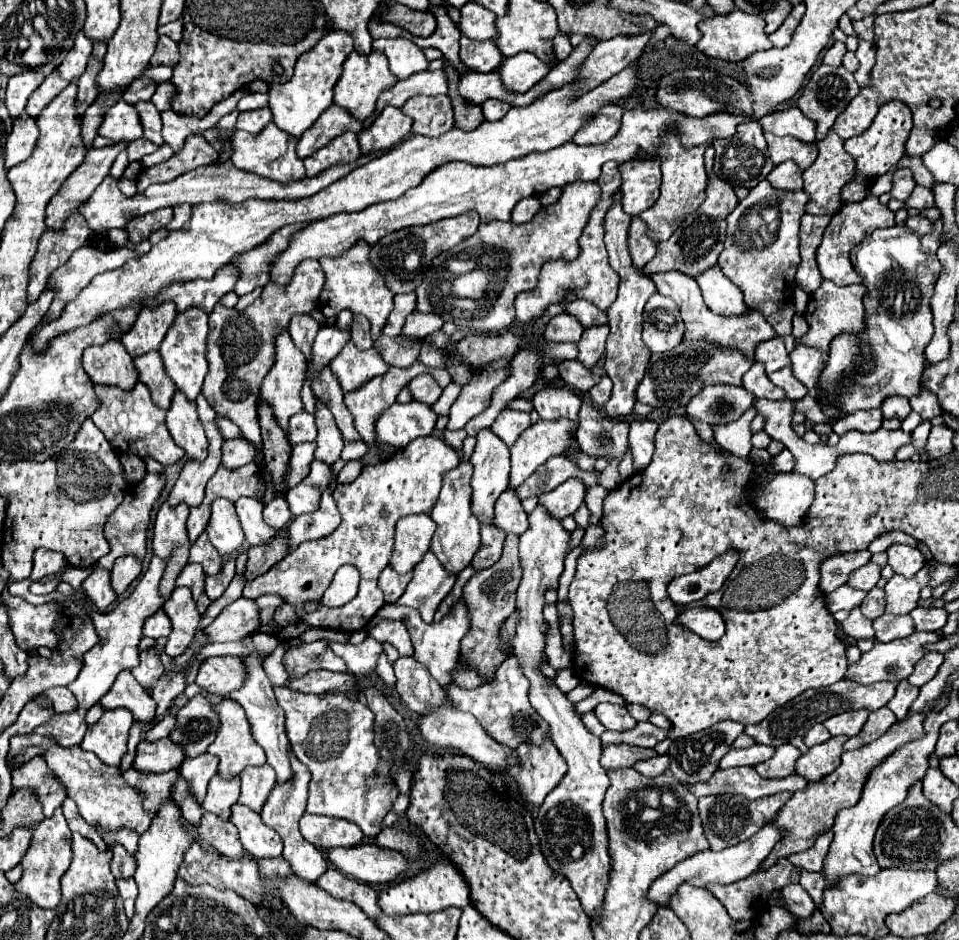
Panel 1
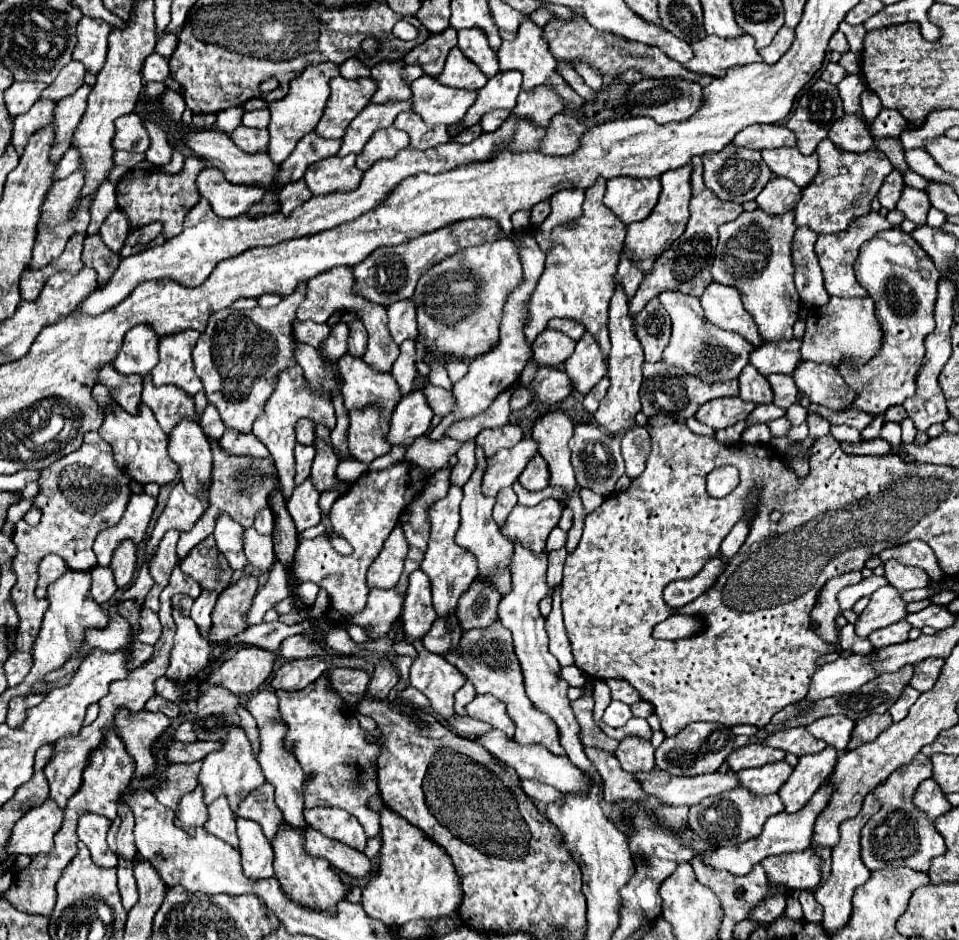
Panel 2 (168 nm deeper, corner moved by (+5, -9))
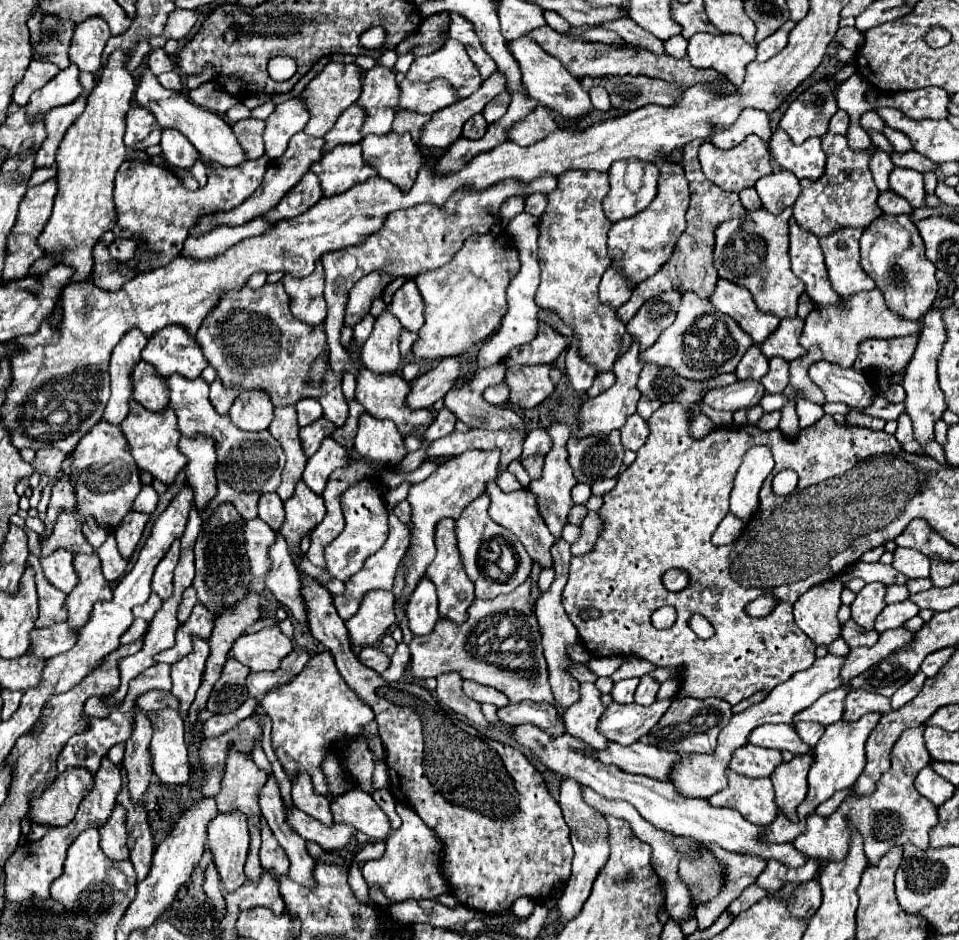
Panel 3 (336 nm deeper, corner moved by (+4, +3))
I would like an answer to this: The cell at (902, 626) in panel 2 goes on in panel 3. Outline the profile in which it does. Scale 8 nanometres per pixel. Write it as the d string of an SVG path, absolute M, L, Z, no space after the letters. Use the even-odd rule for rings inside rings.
M903 600L903 602L897 602L897 604L889 604L877 616L875 630L877 632L885 632L889 628L899 628L899 626L903 626L903 622L907 622L913 616L917 616L917 612L919 612L919 608L911 600Z

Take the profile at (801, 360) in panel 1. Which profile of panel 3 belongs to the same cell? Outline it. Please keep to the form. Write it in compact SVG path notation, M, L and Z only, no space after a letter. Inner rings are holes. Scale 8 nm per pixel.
M817 362L809 368L809 378L823 390L827 402L843 402L851 408L865 410L871 406L875 390L863 372L841 368L831 362Z

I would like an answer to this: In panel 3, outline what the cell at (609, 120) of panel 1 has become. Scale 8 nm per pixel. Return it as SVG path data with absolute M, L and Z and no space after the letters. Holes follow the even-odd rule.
M537 106L529 116L523 120L515 122L515 126L509 128L507 140L519 144L519 146L529 146L545 138L547 134L555 132L559 126L547 116L547 110L543 106Z

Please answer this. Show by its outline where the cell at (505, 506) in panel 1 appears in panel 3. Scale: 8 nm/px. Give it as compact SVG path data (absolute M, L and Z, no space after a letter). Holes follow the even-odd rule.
M503 472L499 478L497 478L497 486L505 492L513 492L513 490L523 490L523 486L519 484L519 480L511 474L511 472Z

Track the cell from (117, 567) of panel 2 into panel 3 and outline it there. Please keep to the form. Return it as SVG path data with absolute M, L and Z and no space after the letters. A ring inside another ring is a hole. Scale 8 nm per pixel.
M129 512L123 518L121 526L117 526L115 538L117 538L117 546L119 546L119 550L125 558L129 558L133 554L137 542L141 540L141 534L143 534L143 528L145 528L147 522L149 522L149 514Z

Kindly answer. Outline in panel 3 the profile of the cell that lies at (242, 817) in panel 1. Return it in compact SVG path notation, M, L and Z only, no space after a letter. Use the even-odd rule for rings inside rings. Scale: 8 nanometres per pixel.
M261 818L261 850L259 850L259 858L261 858L261 866L265 870L273 870L277 876L287 874L289 870L289 858L285 854L285 850L279 846L279 842L275 840L271 828L267 826L267 822Z

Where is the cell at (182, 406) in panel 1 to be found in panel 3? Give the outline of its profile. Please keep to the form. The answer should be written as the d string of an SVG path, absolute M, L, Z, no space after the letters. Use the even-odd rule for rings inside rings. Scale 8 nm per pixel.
M181 438L179 450L187 456L187 482L195 490L195 502L199 510L205 510L207 504L217 494L217 480L215 480L215 464L217 454L213 442L207 438Z

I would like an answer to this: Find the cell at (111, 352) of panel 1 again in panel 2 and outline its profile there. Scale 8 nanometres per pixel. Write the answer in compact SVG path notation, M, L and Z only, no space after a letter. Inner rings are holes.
M104 364L98 370L98 382L104 384L112 398L128 412L136 414L138 404L140 404L140 394L142 394L142 376L124 376L120 374L112 364Z

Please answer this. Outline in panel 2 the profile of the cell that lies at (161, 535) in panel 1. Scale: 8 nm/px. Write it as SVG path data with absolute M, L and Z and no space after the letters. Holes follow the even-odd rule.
M168 530L158 544L154 556L150 558L150 576L154 578L154 586L148 592L144 606L150 608L152 612L160 610L160 592L168 586L170 574L178 564L178 554L176 554L176 542L178 542L178 530Z

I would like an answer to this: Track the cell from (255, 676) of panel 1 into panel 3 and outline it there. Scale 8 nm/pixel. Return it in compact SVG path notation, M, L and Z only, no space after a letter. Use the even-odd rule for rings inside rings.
M299 774L293 782L293 804L303 810L305 814L321 820L325 826L333 824L333 814L331 814L331 804L327 796L319 796L313 792L311 778L309 774Z

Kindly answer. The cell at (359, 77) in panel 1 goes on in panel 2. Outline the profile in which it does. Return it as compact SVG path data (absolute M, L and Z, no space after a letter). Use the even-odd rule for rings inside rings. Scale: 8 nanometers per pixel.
M336 76L330 80L330 98L324 108L324 116L316 126L322 138L342 138L348 124L370 102L378 84L372 78L346 80Z

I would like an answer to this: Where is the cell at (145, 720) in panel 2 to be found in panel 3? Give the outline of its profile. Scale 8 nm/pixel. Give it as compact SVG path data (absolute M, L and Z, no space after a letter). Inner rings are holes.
M165 708L151 714L153 720L153 772L171 786L183 786L191 778L189 750L185 742L185 724L177 710Z

